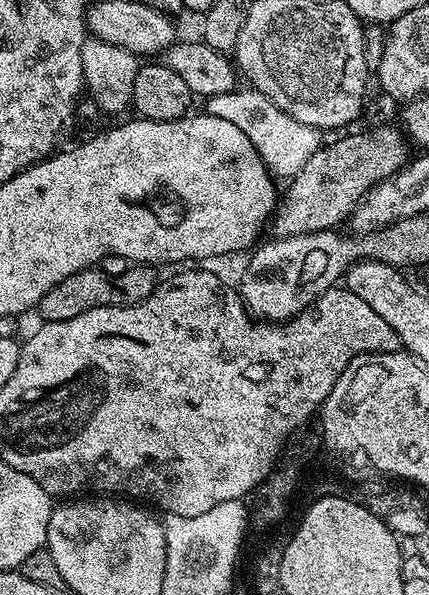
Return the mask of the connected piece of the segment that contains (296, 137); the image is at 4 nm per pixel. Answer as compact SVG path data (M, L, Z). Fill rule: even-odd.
M249 85L239 86L228 93L209 96L205 103L205 114L232 121L232 125L236 125L236 129L240 129L248 137L248 141L252 141L271 175L275 177L292 177L300 173L300 169L304 169L308 162L308 157L312 157L312 153L324 146L323 132L319 128L304 125L304 121L296 121L296 117L288 117L288 113L284 113L284 109L276 106L267 95L255 91Z

